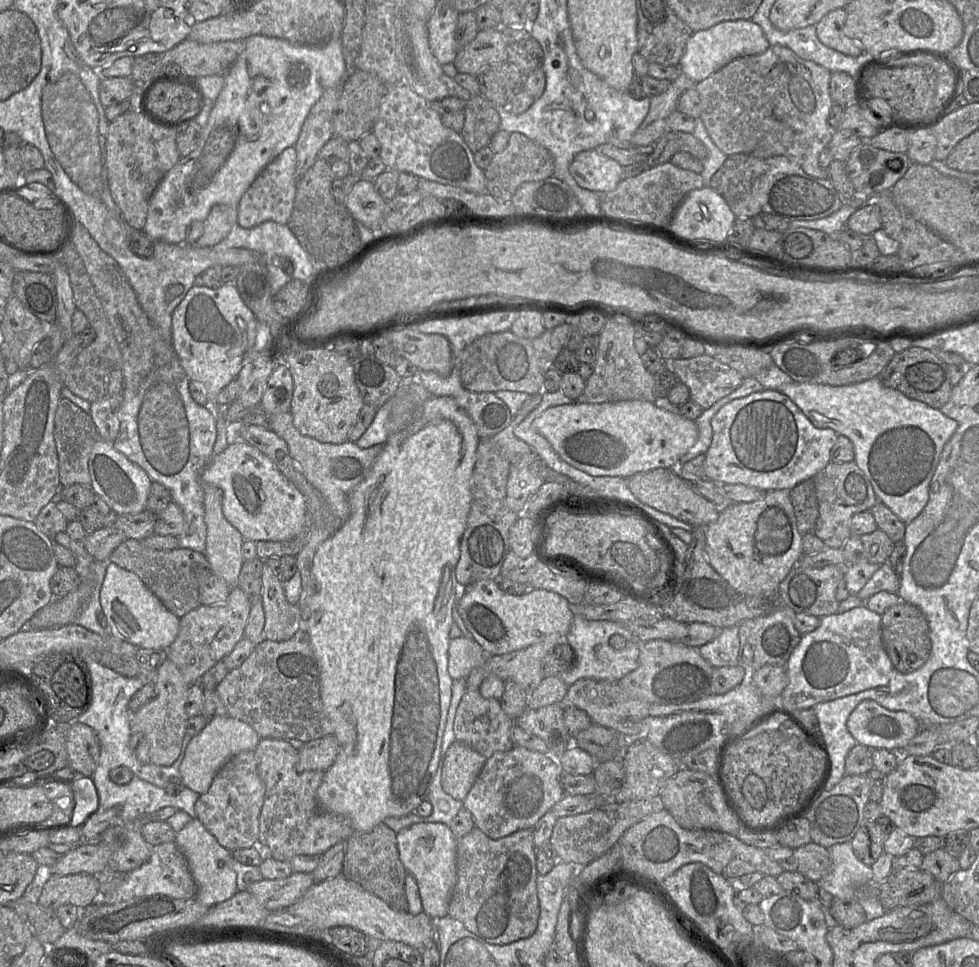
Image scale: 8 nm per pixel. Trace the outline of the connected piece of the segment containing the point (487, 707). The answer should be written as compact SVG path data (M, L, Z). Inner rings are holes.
M466 690L458 706L454 720L456 741L464 743L486 759L495 752L511 750L514 745L511 739L512 720L502 709L499 700L483 697L479 690Z

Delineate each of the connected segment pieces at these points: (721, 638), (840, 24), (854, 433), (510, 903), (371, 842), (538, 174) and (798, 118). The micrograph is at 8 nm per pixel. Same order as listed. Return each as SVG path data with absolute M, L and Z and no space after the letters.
M739 625L722 628L710 642L699 647L703 658L714 668L739 664Z
M838 8L827 13L816 24L817 36L827 47L845 55L857 57L864 51L858 41L845 34L846 16L844 8Z
M874 377L863 382L844 386L792 382L780 386L780 392L788 396L802 410L802 412L810 419L810 421L816 427L831 428L838 435L843 435L850 439L855 449L854 462L864 472L864 474L870 481L873 490L877 496L877 499L883 504L885 504L895 515L898 516L900 520L908 524L921 513L921 511L925 508L929 500L930 484L936 471L936 468L939 464L943 448L945 444L949 441L949 439L952 437L952 435L955 433L958 427L958 423L954 419L946 416L941 409L932 408L923 402L906 397L903 393L901 393L898 390L886 387L878 377Z
M474 827L456 844L457 879L448 906L448 914L460 921L471 933L486 942L506 945L530 937L536 931L540 915L537 897L535 845L533 829L519 830L509 836L494 840Z
M381 822L368 832L353 831L345 842L341 875L383 900L392 909L408 912L405 894L405 877L408 872L399 857L396 833Z
M513 132L506 148L494 154L484 170L487 193L499 201L511 201L517 188L524 182L539 181L554 175L554 157L549 150L522 133Z
M770 46L769 49L767 49L762 54L743 56L732 60L721 69L695 85L695 89L697 90L701 98L700 117L702 118L706 130L712 141L722 152L724 152L728 156L739 153L748 153L759 158L789 155L793 156L798 161L802 169L808 175L819 179L827 179L828 171L827 169L823 169L819 165L818 157L820 152L828 146L834 134L834 130L828 123L829 113L833 105L833 100L830 96L829 89L831 74L832 73L825 67L813 61L805 60L799 57L795 52L785 46Z

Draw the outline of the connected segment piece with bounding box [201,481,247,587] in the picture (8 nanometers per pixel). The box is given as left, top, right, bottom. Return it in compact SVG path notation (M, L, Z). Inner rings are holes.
M201 481L202 490L204 492L204 509L205 509L205 522L207 525L207 539L205 557L208 560L212 573L222 578L231 587L237 585L237 580L244 563L242 555L242 544L244 539L242 534L235 528L224 516L222 510L223 493L222 490L216 486L205 484Z

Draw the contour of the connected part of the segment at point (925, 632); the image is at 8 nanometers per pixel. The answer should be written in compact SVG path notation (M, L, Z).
M899 602L881 615L881 637L893 668L910 673L920 668L929 658L931 639L926 617L921 610L907 602Z

